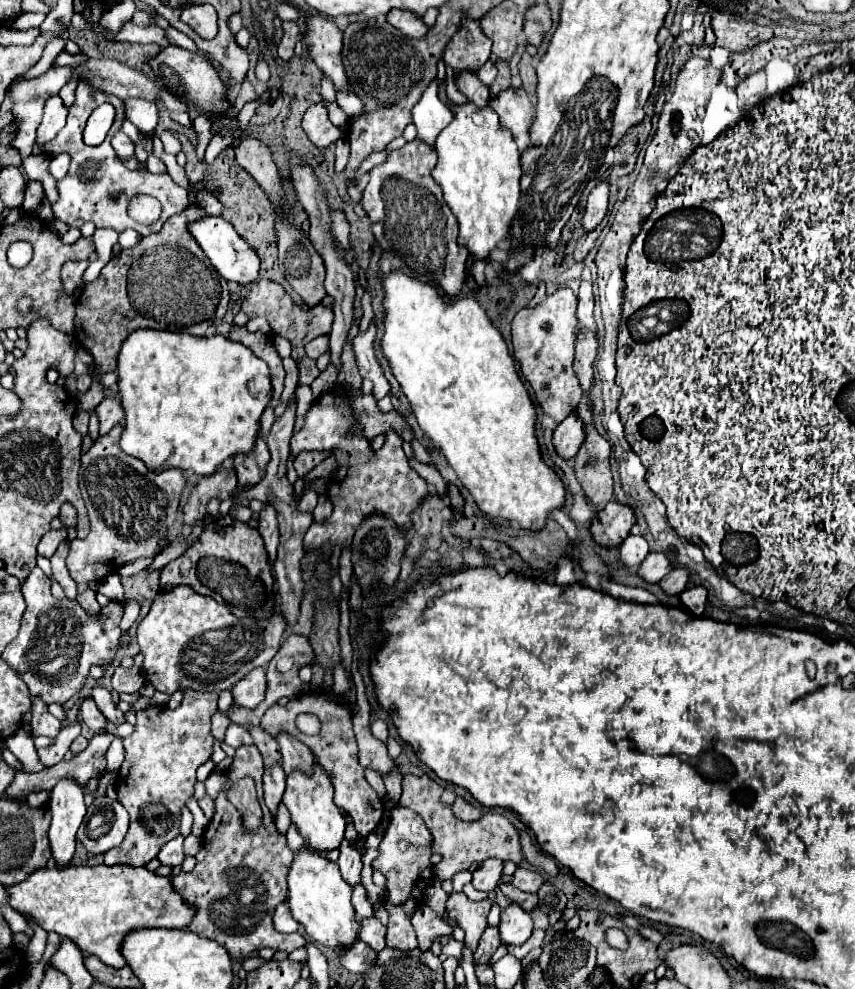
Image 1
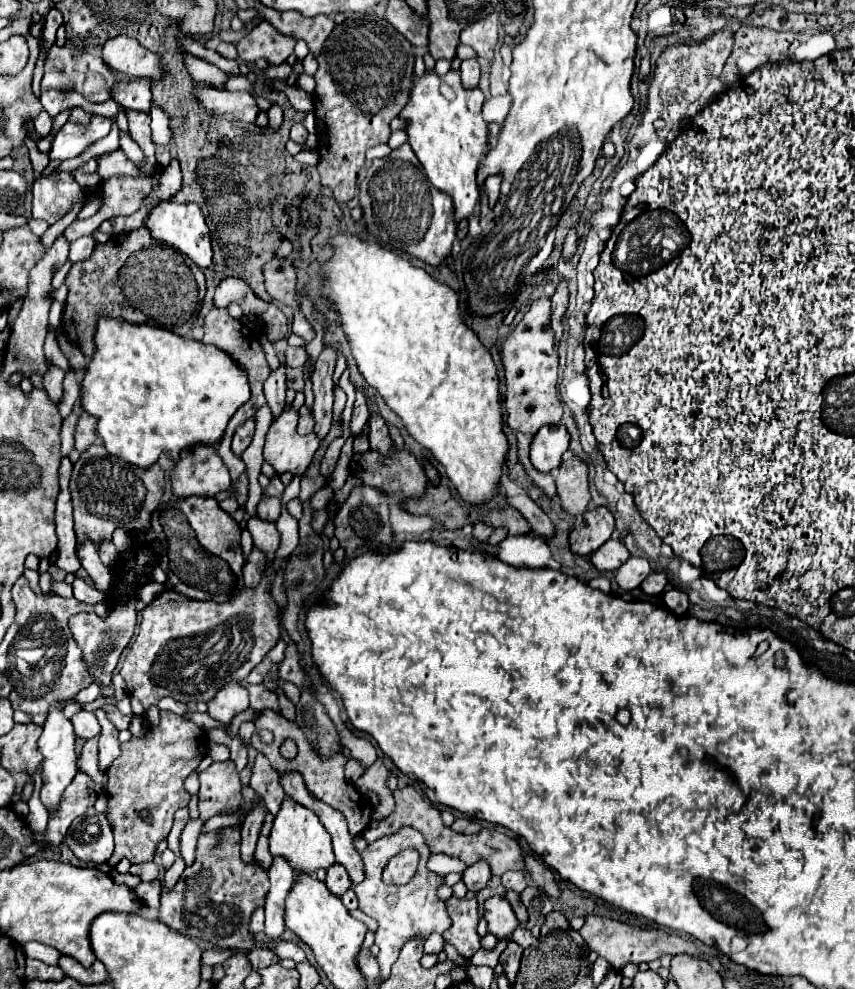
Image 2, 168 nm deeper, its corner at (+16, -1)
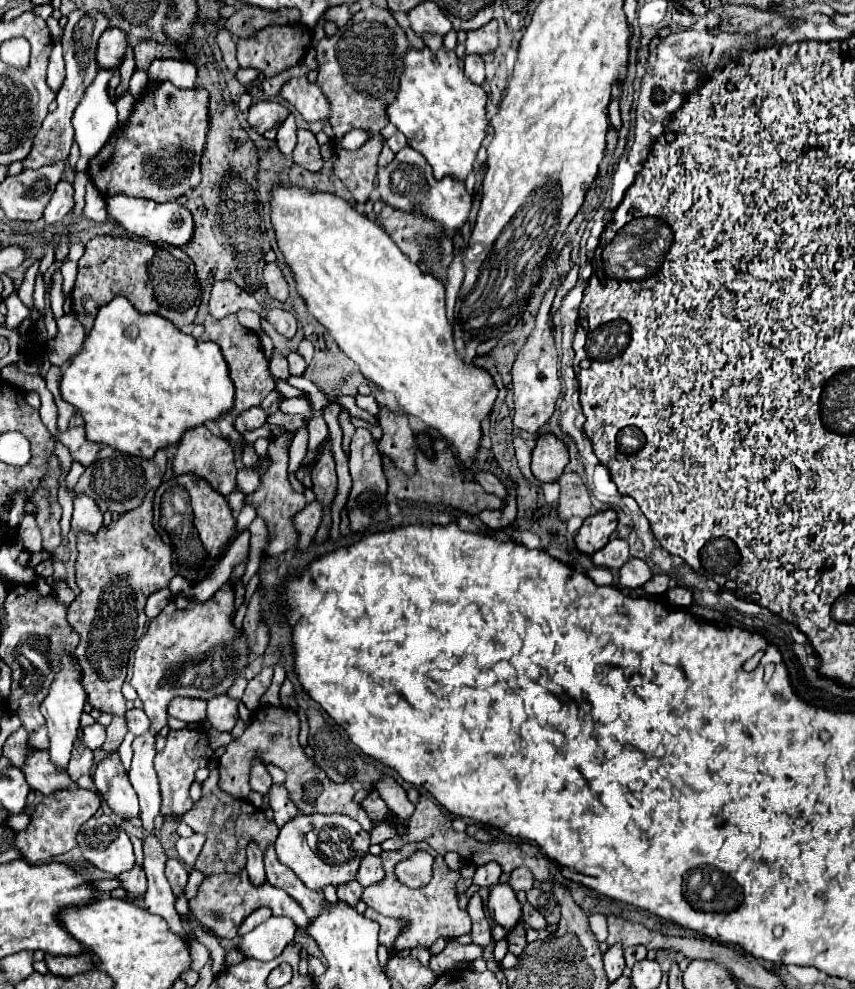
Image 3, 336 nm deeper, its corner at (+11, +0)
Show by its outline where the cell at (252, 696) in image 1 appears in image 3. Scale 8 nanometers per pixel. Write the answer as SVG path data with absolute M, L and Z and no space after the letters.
M217 695L207 703L207 719L213 723L217 731L231 731L237 723L239 699L229 695Z

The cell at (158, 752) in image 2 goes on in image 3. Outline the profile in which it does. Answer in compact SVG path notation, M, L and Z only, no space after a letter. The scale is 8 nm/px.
M181 729L181 731L169 731L167 745L163 751L155 755L155 771L161 785L161 815L163 817L181 817L185 811L193 807L193 801L189 797L189 785L195 779L195 771L205 767L209 757L213 755L213 749L209 747L209 737L201 729Z

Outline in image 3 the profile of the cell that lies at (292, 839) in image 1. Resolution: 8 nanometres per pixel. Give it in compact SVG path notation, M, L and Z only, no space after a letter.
M273 915L265 923L261 923L251 933L243 935L239 941L239 949L245 957L253 957L259 961L271 961L293 941L297 925L285 915Z

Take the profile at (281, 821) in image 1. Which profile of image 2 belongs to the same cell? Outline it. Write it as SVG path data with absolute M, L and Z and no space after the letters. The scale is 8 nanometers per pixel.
M268 812L266 818L264 818L264 826L262 826L262 832L260 832L260 838L258 838L258 846L256 846L256 862L268 872L270 866L272 866L272 854L268 850L268 836L270 836L270 830L272 830L272 822L274 822L274 816Z

